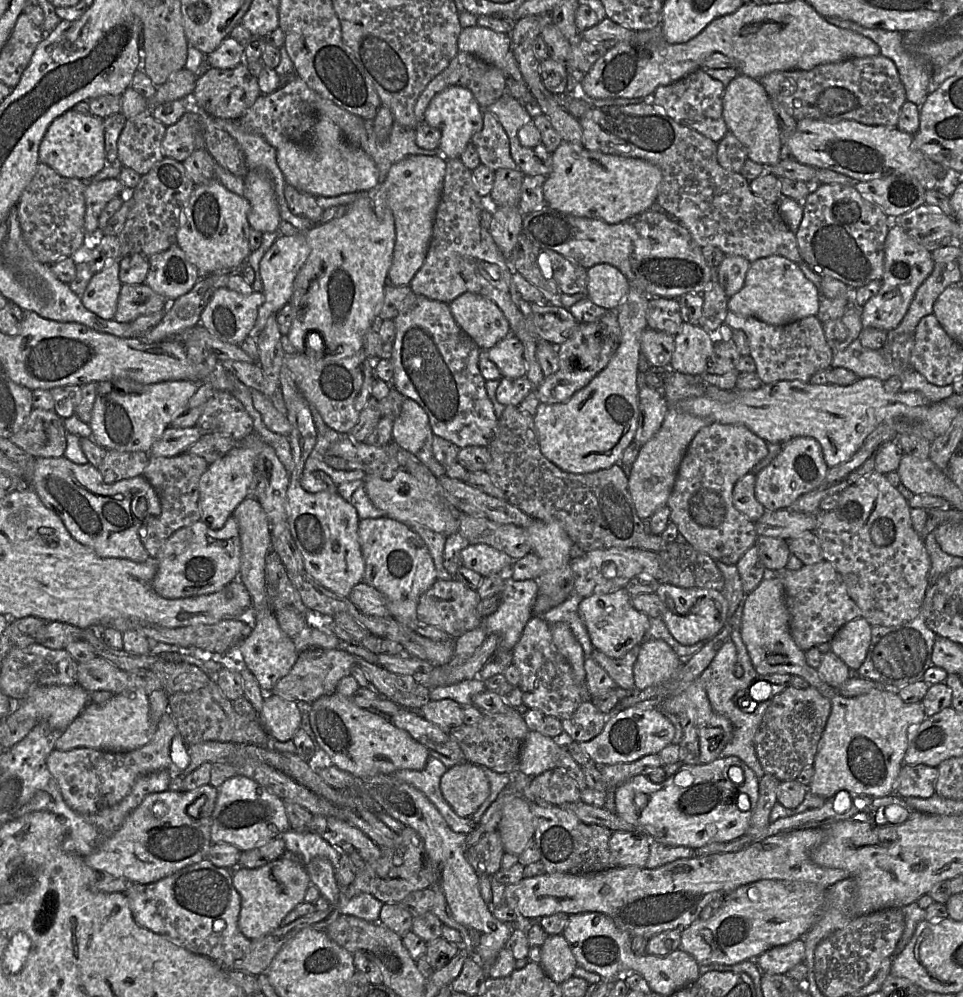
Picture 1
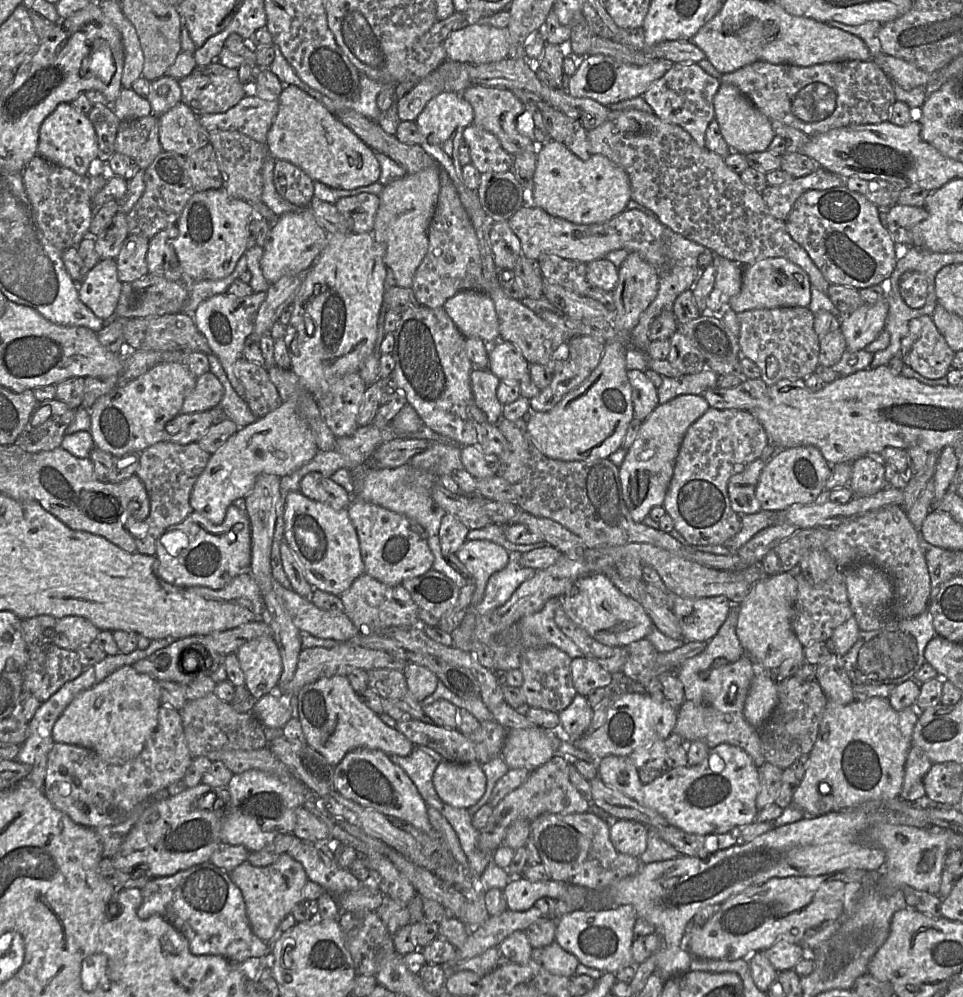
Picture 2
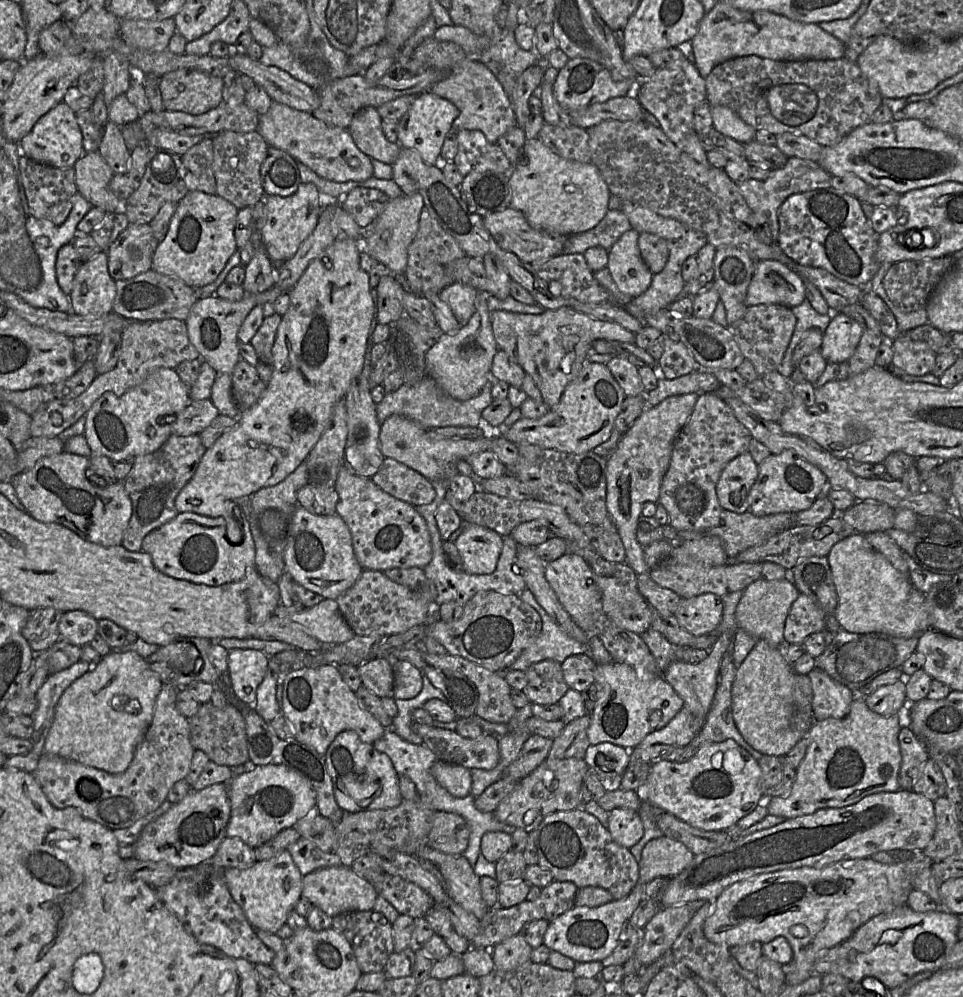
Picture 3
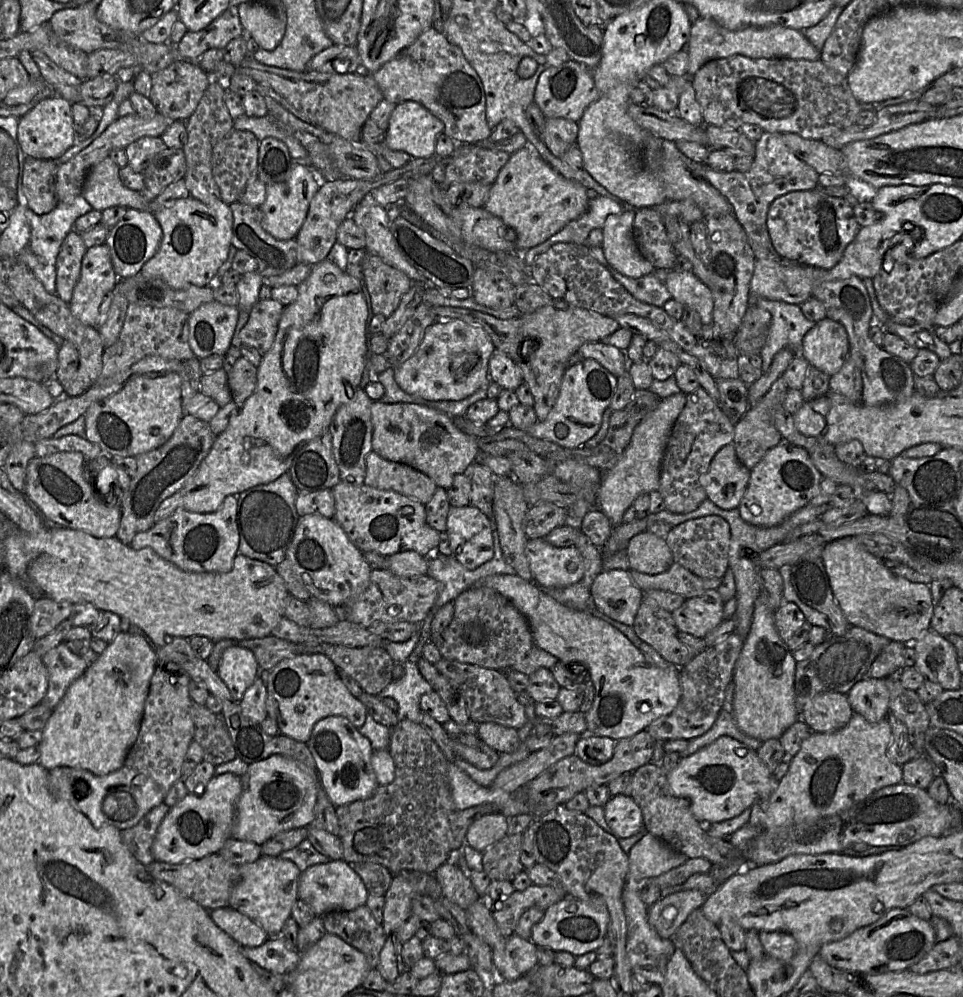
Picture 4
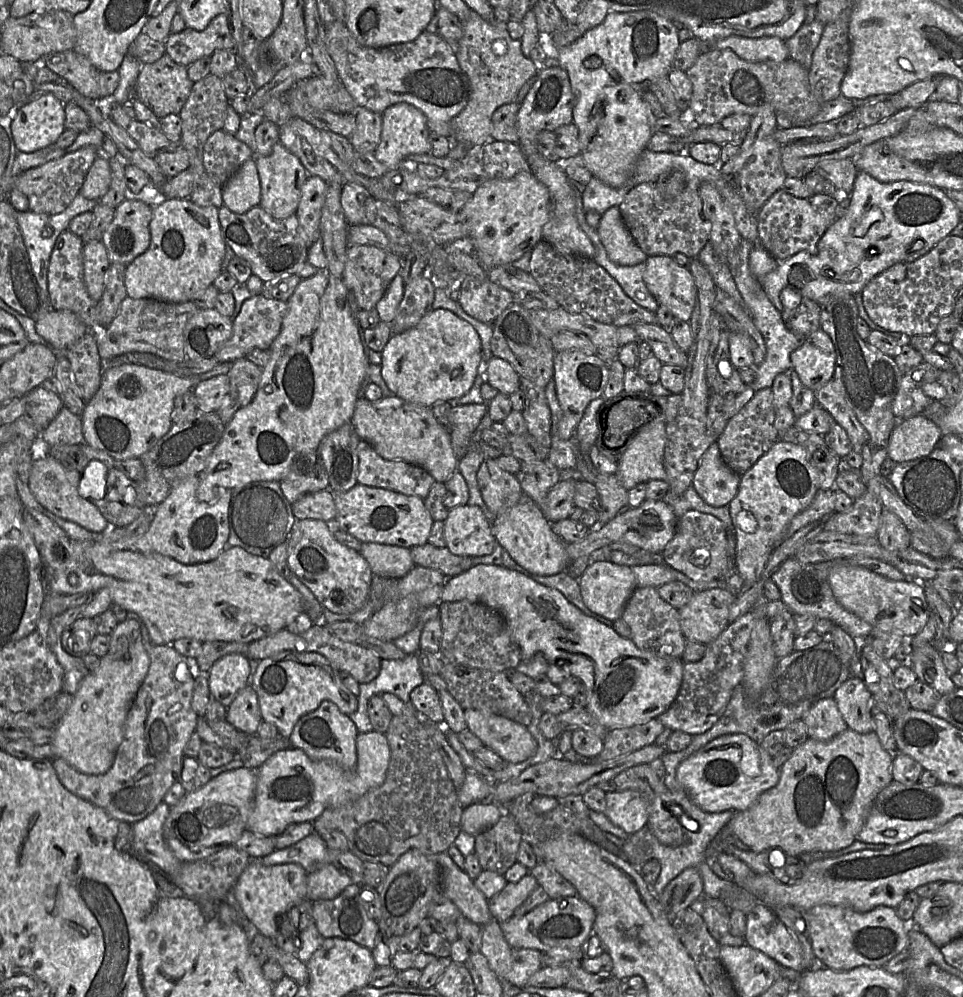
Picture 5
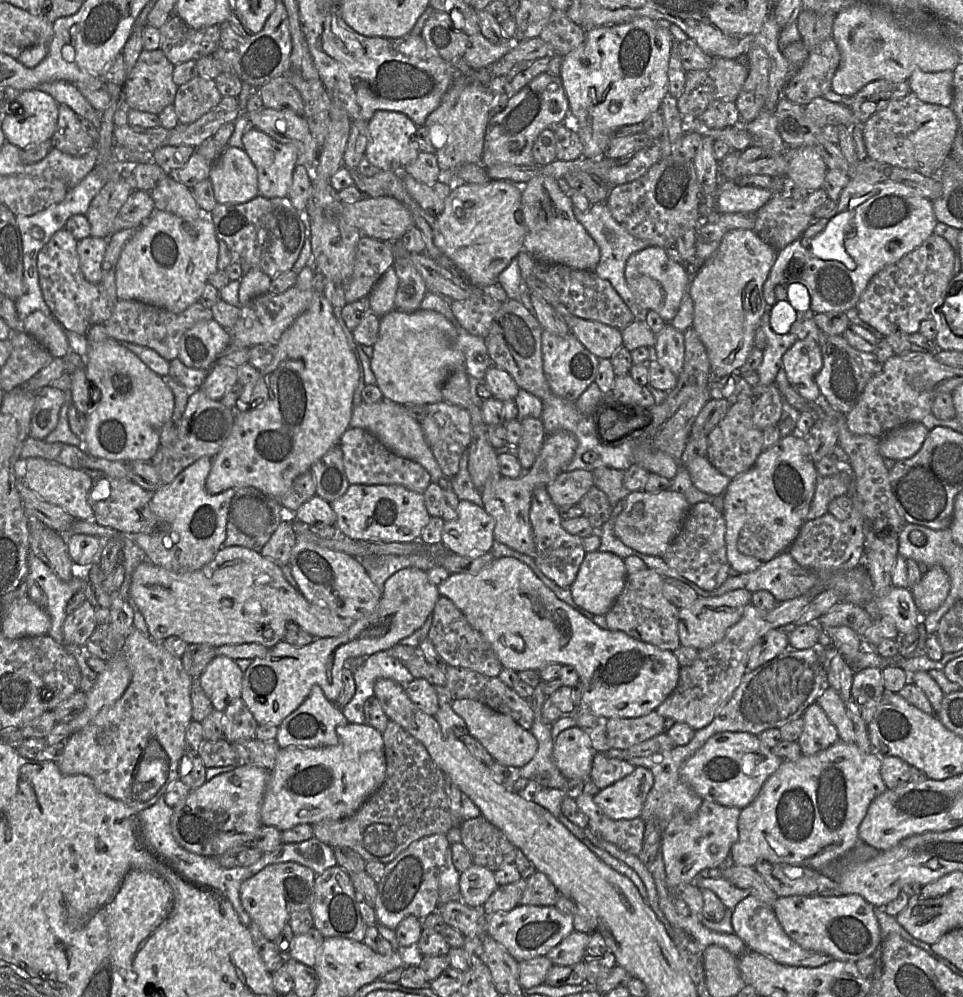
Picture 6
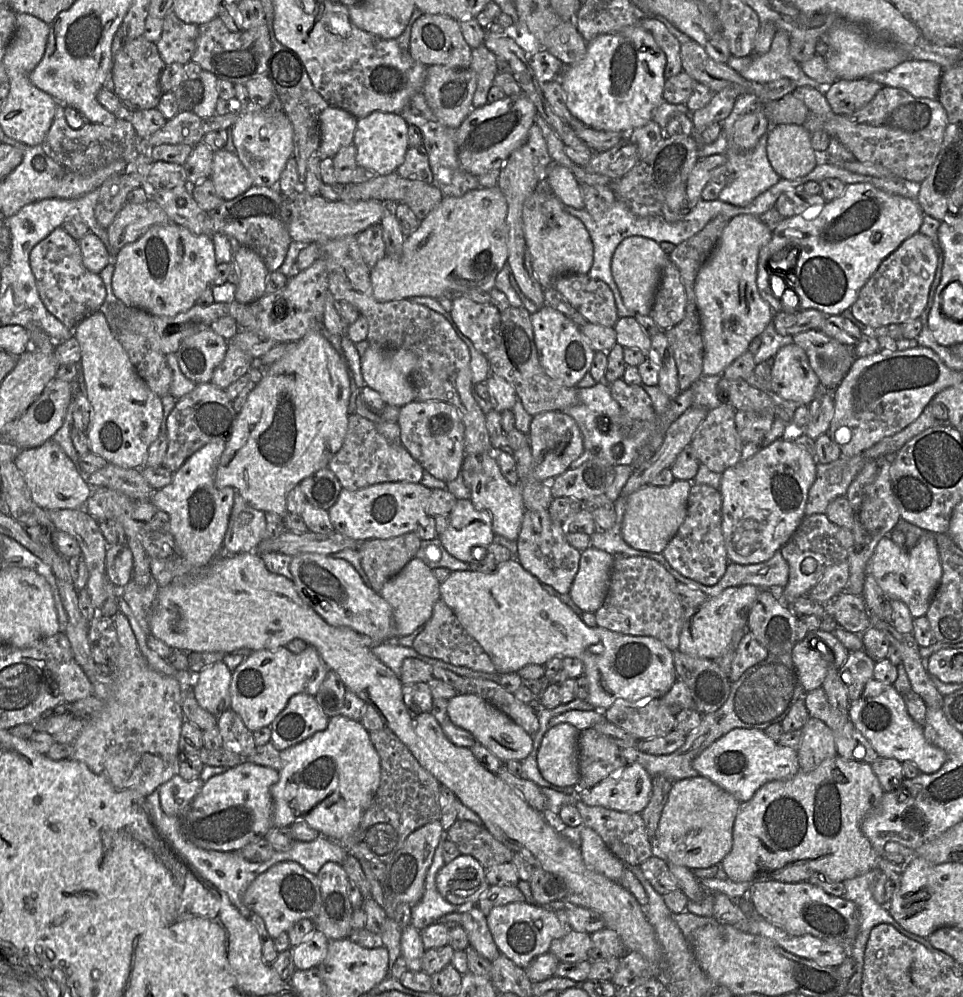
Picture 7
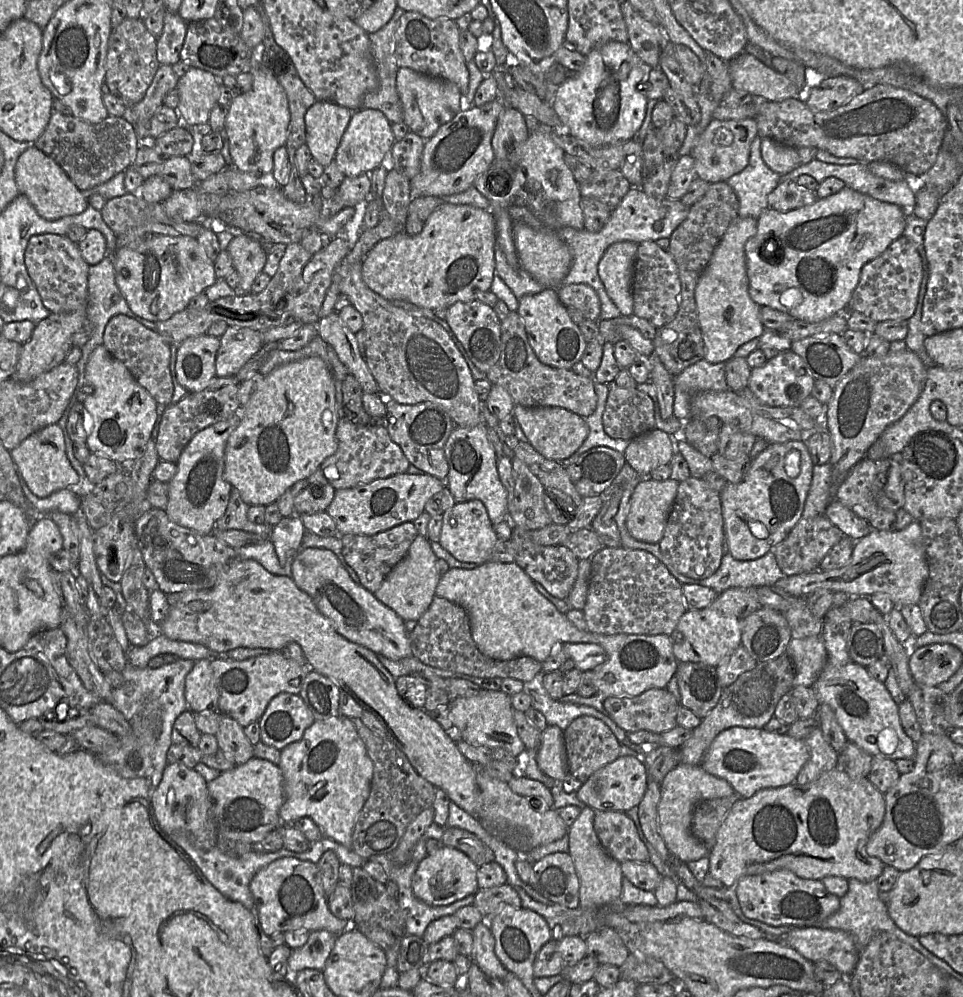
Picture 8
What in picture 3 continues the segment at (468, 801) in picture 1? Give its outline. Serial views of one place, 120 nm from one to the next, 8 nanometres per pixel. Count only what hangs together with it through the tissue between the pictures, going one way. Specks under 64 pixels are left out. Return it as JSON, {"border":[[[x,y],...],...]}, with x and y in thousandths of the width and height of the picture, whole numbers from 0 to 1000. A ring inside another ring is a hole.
{"border":[[[453,762],[449,776],[455,786],[472,799],[481,800],[489,794],[490,778],[484,769]]]}

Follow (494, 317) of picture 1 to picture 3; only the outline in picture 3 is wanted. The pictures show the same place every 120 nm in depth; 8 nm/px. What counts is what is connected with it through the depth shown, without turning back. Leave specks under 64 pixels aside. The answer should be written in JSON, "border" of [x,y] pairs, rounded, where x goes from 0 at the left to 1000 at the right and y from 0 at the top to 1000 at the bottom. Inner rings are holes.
{"border":[[[470,284],[456,294],[457,300],[468,310],[479,326],[483,326],[494,312],[497,293],[486,286]]]}

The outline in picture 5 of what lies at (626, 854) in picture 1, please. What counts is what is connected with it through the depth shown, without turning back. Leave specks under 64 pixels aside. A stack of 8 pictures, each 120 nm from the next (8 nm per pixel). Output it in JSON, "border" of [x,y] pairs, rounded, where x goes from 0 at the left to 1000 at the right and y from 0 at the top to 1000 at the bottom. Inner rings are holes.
{"border":[[[647,792],[630,794],[628,818],[639,828],[656,838],[671,828],[673,805],[661,793]]]}

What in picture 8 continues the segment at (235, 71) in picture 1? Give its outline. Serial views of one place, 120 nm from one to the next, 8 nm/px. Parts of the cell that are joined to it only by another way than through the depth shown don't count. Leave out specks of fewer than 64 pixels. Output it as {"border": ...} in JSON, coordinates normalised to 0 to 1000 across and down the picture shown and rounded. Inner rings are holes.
{"border":[[[131,17],[115,31],[109,63],[109,83],[114,93],[130,107],[137,107],[150,98],[166,66],[163,60],[162,42],[163,38],[153,30],[147,18]]]}

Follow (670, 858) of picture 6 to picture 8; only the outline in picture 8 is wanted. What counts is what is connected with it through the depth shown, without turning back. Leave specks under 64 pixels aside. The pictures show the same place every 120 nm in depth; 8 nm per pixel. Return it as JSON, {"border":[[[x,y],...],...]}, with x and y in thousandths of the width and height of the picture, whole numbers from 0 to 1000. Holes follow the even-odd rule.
{"border":[[[705,765],[691,778],[685,791],[686,801],[683,806],[682,826],[695,854],[710,866],[734,860],[737,851],[724,842],[718,832],[721,811],[728,803],[760,797],[763,795],[760,788],[754,782],[733,774],[728,767]]]}

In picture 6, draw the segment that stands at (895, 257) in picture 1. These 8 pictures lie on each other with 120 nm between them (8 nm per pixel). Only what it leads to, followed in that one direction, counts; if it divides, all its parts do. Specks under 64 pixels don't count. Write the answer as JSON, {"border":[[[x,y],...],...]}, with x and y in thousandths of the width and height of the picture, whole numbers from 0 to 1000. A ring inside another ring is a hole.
{"border":[[[842,340],[828,341],[812,357],[812,369],[821,388],[838,401],[852,399],[847,377],[854,368],[854,350]]]}

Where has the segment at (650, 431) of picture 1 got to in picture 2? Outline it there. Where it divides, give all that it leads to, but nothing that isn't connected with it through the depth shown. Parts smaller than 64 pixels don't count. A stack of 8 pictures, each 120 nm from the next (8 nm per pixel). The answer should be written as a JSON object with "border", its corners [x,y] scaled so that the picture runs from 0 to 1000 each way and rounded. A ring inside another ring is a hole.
{"border":[[[651,371],[651,378],[656,391],[658,418],[667,423],[684,406],[682,389],[665,371]]]}

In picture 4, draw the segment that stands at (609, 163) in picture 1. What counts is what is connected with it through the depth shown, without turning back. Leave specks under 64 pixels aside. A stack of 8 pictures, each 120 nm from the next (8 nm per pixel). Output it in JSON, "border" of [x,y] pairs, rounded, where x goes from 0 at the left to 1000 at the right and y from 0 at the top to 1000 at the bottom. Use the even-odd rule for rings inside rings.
{"border":[[[550,143],[534,152],[510,186],[502,209],[518,218],[537,235],[538,254],[560,246],[611,210],[614,193],[574,170]]]}

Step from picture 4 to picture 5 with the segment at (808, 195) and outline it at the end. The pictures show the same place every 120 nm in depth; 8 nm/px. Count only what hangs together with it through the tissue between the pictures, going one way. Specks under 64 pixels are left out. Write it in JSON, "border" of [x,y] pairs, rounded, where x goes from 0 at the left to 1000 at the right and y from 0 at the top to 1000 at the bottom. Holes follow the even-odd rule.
{"border":[[[812,190],[808,191],[786,215],[786,231],[790,246],[808,262],[818,260],[833,251],[846,255],[850,241],[870,219],[869,206],[868,199],[856,194],[830,199]]]}

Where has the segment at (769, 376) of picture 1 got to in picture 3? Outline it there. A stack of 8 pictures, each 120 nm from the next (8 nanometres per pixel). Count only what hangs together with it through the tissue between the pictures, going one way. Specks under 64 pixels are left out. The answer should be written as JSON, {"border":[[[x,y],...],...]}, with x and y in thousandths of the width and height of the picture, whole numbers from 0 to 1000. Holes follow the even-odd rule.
{"border":[[[791,305],[777,308],[771,319],[763,323],[758,330],[773,357],[773,361],[778,361],[788,378],[791,378],[795,374],[808,372],[820,345],[827,323],[828,320],[821,309],[812,306]]]}

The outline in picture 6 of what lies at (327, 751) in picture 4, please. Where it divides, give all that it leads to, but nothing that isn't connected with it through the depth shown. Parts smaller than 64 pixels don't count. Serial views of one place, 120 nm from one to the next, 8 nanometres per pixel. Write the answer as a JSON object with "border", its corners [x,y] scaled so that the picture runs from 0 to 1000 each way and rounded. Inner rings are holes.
{"border":[[[326,687],[321,698],[310,708],[308,712],[299,717],[288,732],[287,744],[292,751],[308,747],[320,750],[334,750],[348,748],[352,744],[349,735],[350,728],[357,728],[360,725],[355,711],[348,705],[344,705],[336,697],[336,694],[330,687]]]}

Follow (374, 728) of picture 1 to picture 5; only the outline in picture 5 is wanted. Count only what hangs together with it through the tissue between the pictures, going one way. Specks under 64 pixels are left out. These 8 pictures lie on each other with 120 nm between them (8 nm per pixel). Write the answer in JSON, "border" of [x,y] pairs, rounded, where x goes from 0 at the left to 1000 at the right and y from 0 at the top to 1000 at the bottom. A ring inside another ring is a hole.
{"border":[[[293,653],[269,663],[265,675],[260,676],[260,688],[267,695],[273,723],[285,726],[290,736],[300,741],[308,723],[337,703],[346,704],[362,718],[372,709],[372,701],[353,681],[340,660],[328,654]]]}

